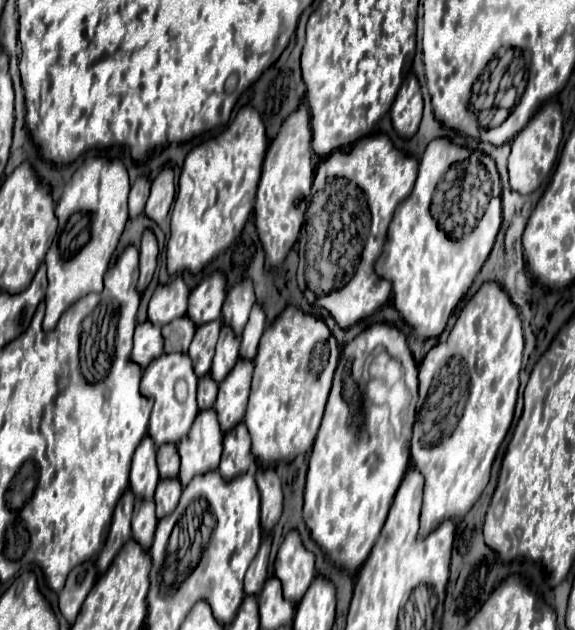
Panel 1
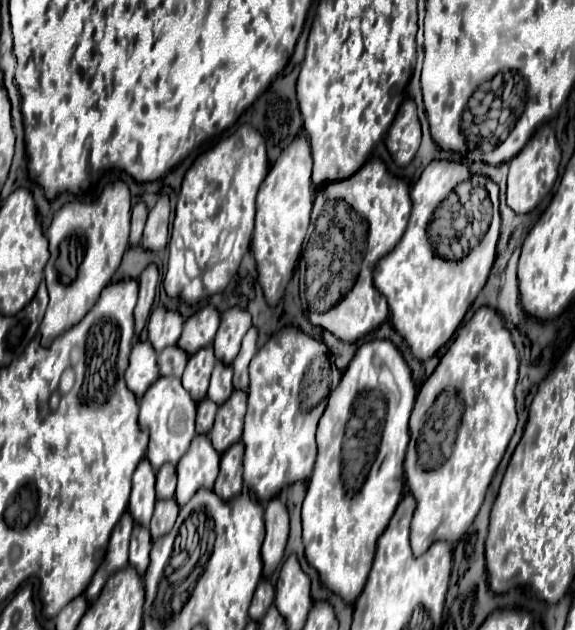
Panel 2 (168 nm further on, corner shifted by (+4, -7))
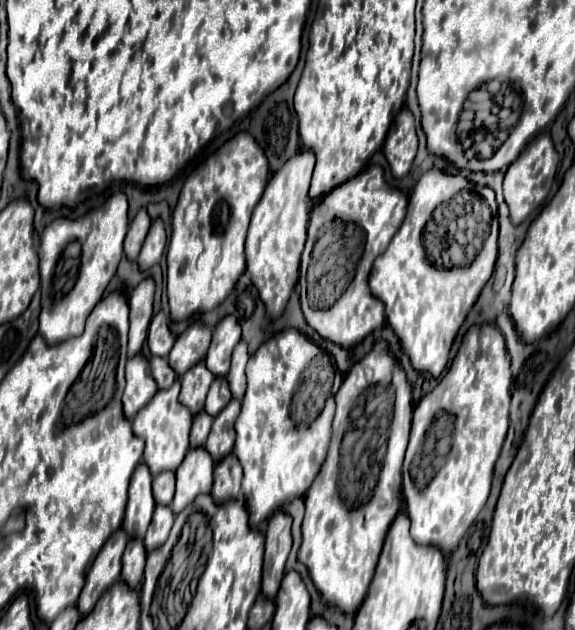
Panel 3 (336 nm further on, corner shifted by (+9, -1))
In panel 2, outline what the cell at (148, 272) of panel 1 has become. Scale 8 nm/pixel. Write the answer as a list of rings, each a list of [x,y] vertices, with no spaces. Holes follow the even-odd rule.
[[[149,265],[139,281],[139,301],[135,307],[135,341],[139,339],[143,327],[149,321],[149,313],[155,301],[155,293],[157,293],[157,285],[159,285],[159,271],[155,265]]]

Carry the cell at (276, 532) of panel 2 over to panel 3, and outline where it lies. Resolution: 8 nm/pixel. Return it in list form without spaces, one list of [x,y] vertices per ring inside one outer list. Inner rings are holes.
[[[276,511],[268,519],[268,531],[266,531],[266,551],[264,551],[264,571],[262,571],[262,593],[270,599],[274,599],[278,585],[284,575],[286,557],[292,547],[290,537],[290,525],[292,517]]]

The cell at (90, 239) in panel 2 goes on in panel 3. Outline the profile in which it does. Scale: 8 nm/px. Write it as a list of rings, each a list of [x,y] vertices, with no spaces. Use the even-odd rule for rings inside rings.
[[[114,193],[100,209],[82,217],[58,217],[46,225],[40,239],[40,277],[42,277],[42,311],[38,333],[48,345],[76,337],[92,307],[100,301],[108,281],[122,259],[122,241],[128,231],[128,203],[124,193]]]

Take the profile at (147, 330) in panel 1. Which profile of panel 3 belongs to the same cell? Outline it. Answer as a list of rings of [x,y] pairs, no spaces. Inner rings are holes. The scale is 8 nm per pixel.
[[[144,355],[132,357],[126,363],[126,389],[122,396],[122,404],[124,415],[128,419],[134,417],[134,413],[138,413],[138,409],[142,409],[142,405],[146,405],[146,401],[150,401],[150,397],[156,393],[158,385],[154,381],[154,377],[150,375],[150,363]]]

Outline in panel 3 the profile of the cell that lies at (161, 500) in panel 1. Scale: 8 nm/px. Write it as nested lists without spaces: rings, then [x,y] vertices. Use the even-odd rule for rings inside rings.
[[[156,505],[150,529],[146,531],[146,537],[144,537],[144,545],[148,551],[156,549],[158,545],[162,545],[168,539],[172,523],[174,523],[172,509],[168,505]]]

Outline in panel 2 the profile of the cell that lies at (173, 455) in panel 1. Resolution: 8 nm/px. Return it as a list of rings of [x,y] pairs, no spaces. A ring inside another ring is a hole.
[[[167,463],[157,473],[157,499],[171,499],[175,495],[175,487],[177,487],[175,465]]]

